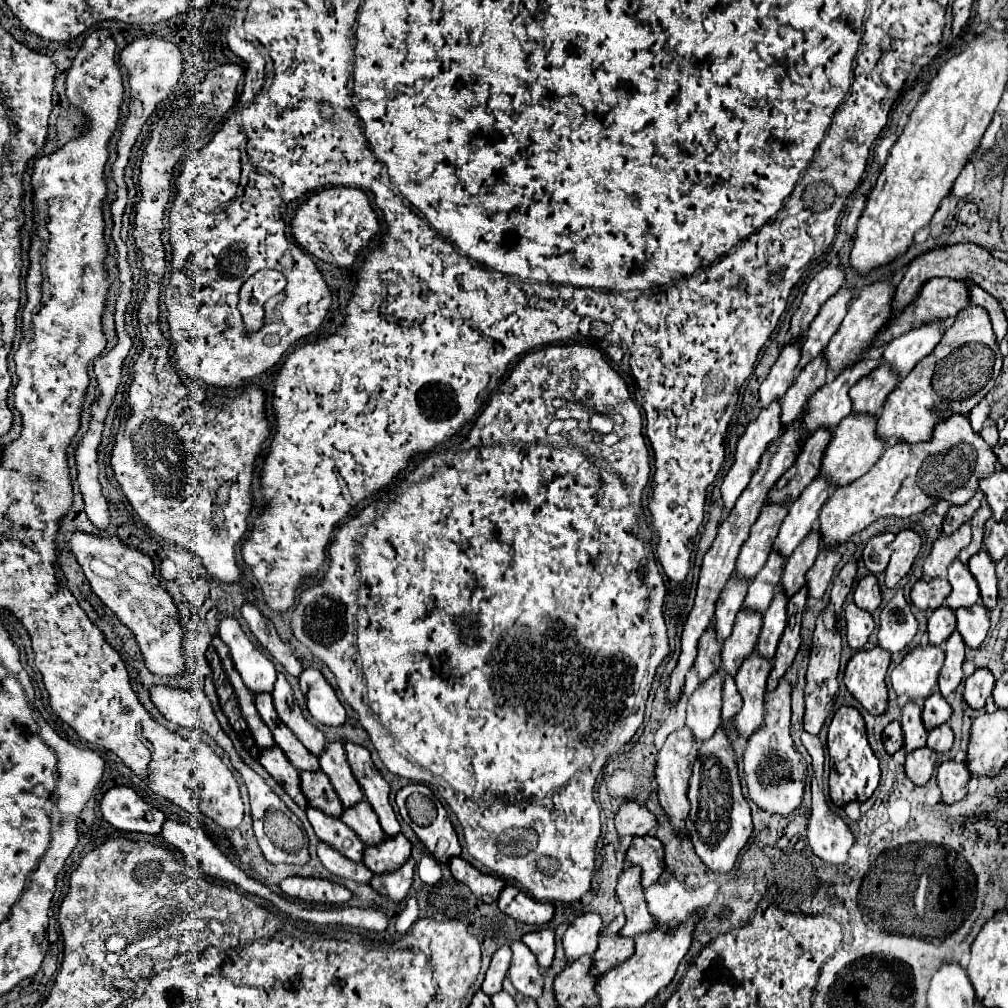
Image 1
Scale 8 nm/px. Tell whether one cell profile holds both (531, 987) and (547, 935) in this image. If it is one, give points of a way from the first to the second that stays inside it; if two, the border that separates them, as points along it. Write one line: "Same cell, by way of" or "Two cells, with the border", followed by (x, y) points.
Two cells, with the border (522, 940), (523, 943), (527, 945), (527, 947), (533, 952), (533, 955), (535, 955), (536, 960), (539, 962), (541, 969)

